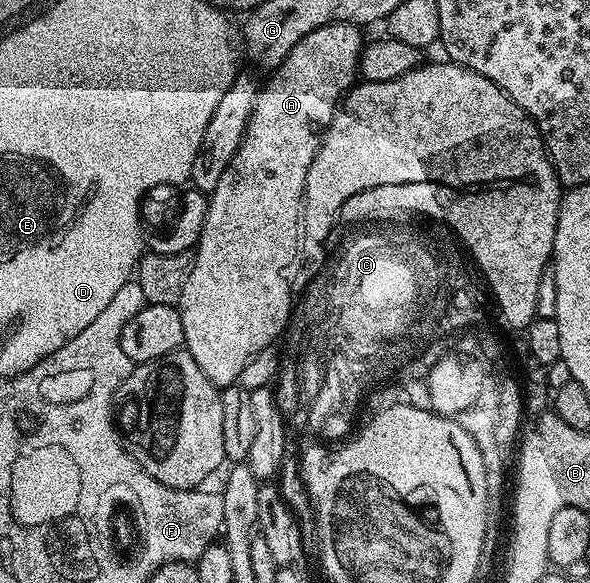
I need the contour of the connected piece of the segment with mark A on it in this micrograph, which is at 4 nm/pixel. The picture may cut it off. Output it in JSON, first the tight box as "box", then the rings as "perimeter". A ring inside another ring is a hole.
{"box":[180,23,364,389],"perimeter":[[[329,23],[320,29],[312,29],[312,33],[308,33],[308,37],[304,37],[300,41],[296,41],[296,45],[292,45],[288,57],[284,57],[280,66],[273,68],[271,75],[274,76],[266,84],[264,82],[261,84],[244,137],[237,149],[234,150],[234,156],[228,169],[224,169],[224,173],[220,173],[220,181],[216,181],[216,189],[209,192],[204,229],[198,238],[198,246],[192,255],[190,272],[184,281],[180,310],[184,321],[185,350],[190,352],[196,365],[200,365],[204,377],[208,377],[208,381],[212,381],[219,389],[235,386],[240,377],[240,369],[244,369],[244,365],[248,365],[248,361],[253,355],[260,353],[260,349],[271,346],[275,342],[274,338],[278,339],[286,331],[287,324],[291,319],[290,279],[286,276],[286,270],[293,265],[294,258],[298,255],[298,243],[300,247],[302,200],[306,198],[308,169],[312,169],[312,161],[316,157],[318,147],[322,144],[322,137],[326,134],[326,129],[331,121],[334,120],[334,114],[338,112],[346,92],[355,86],[356,80],[359,78],[359,59],[364,46],[362,31],[361,26],[352,23]]]}

